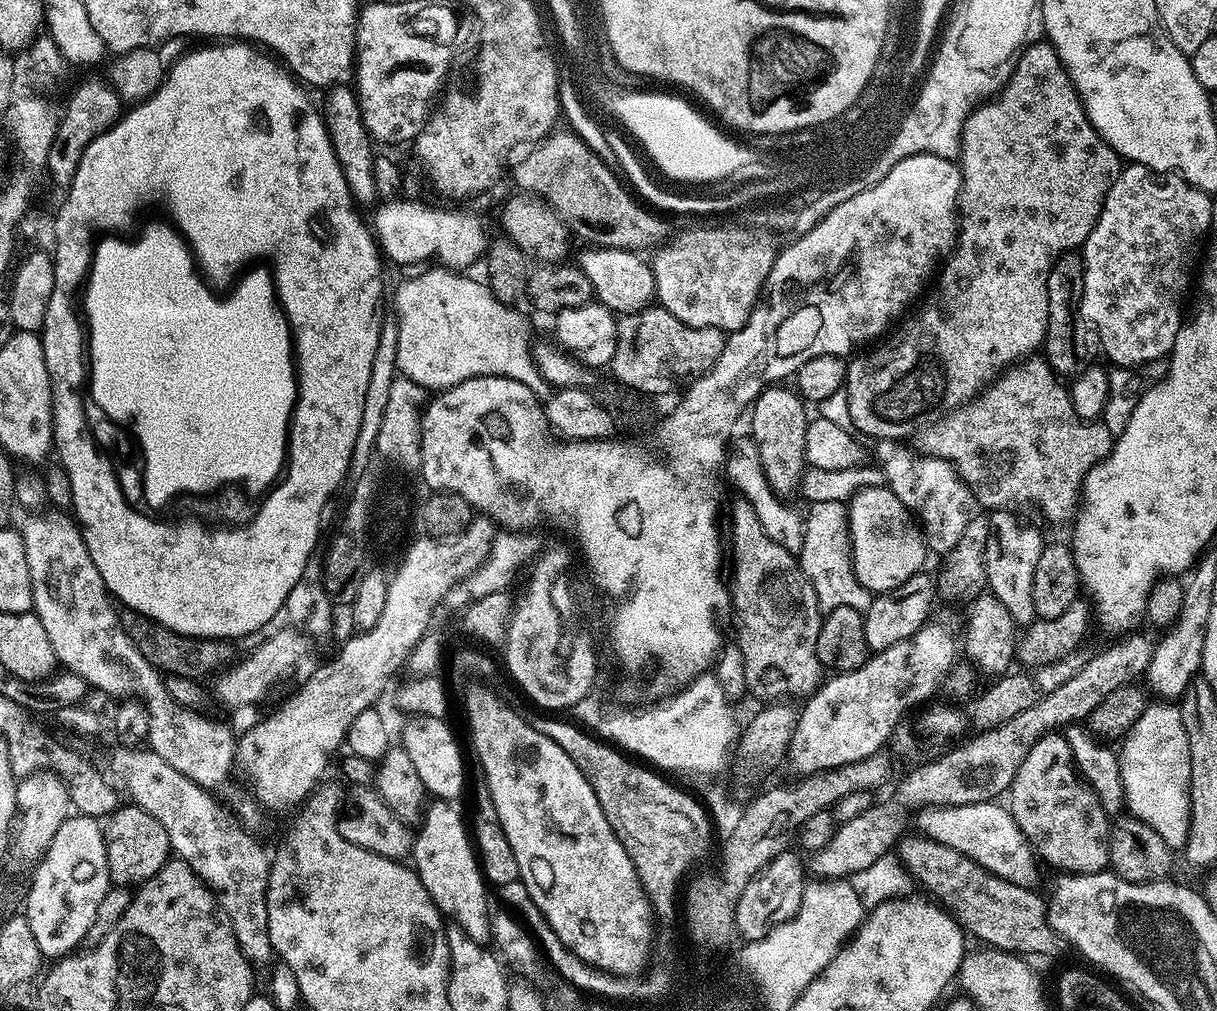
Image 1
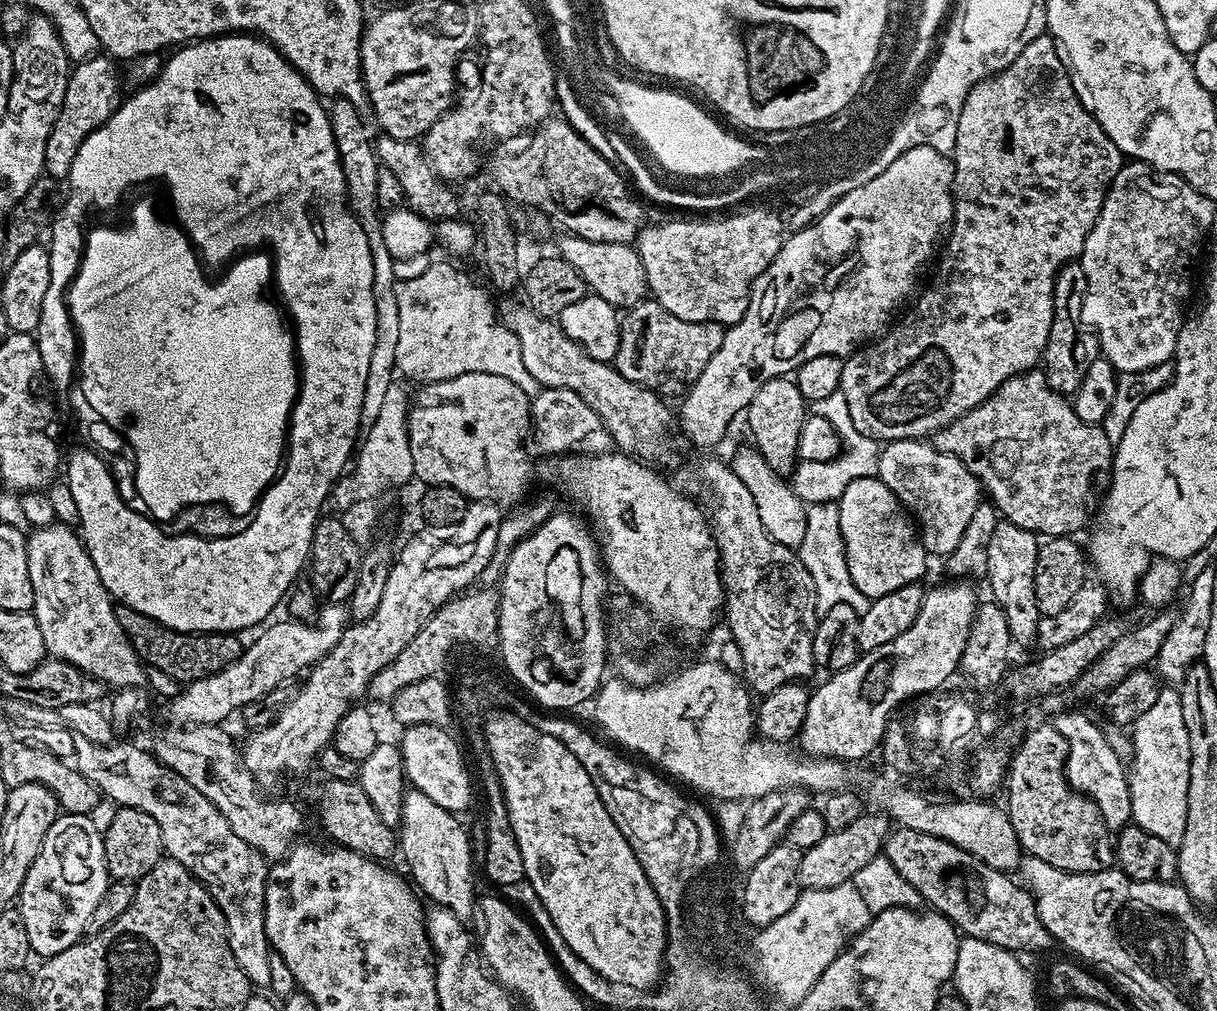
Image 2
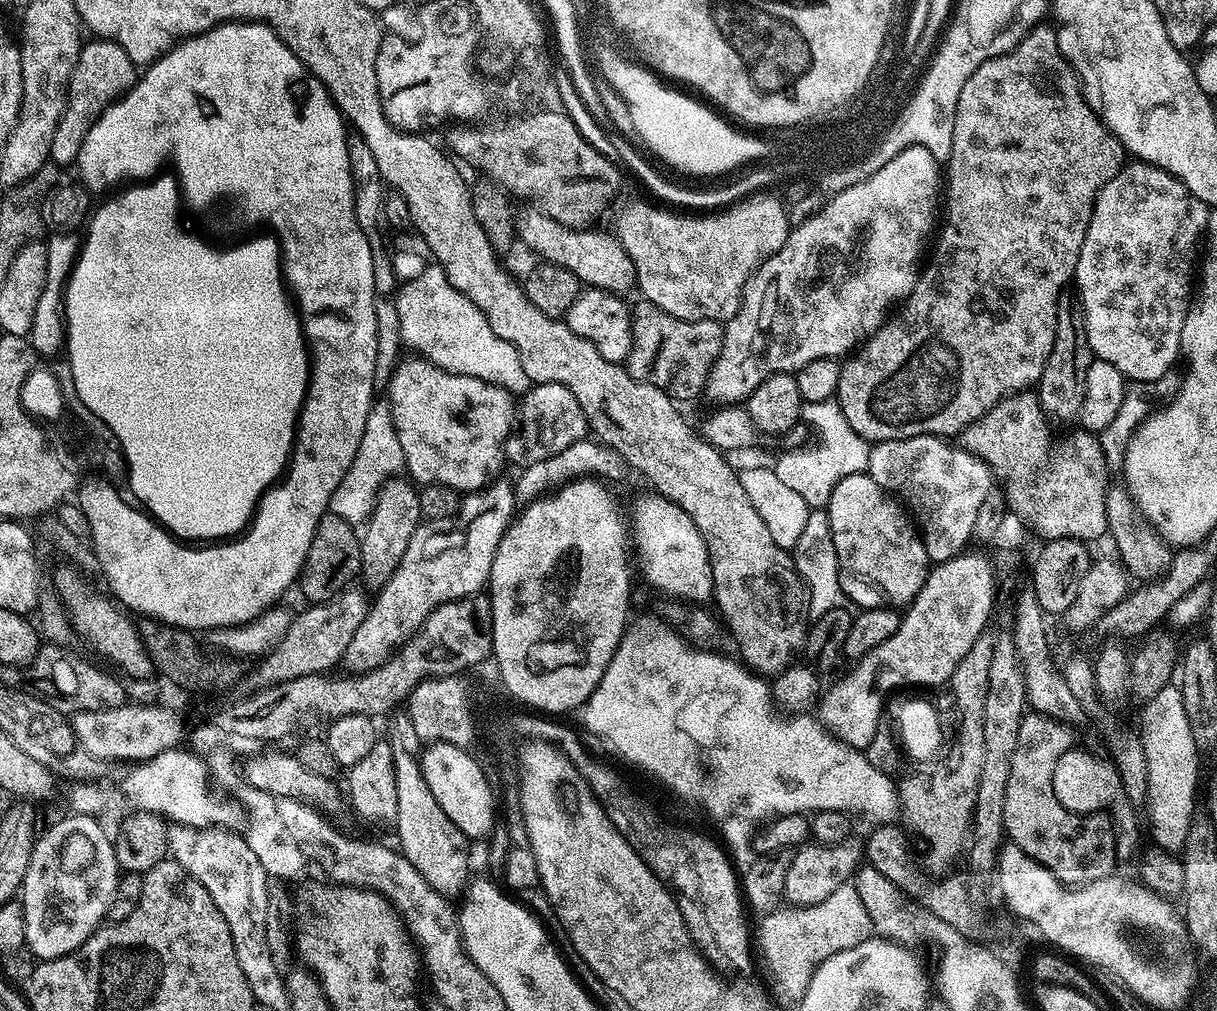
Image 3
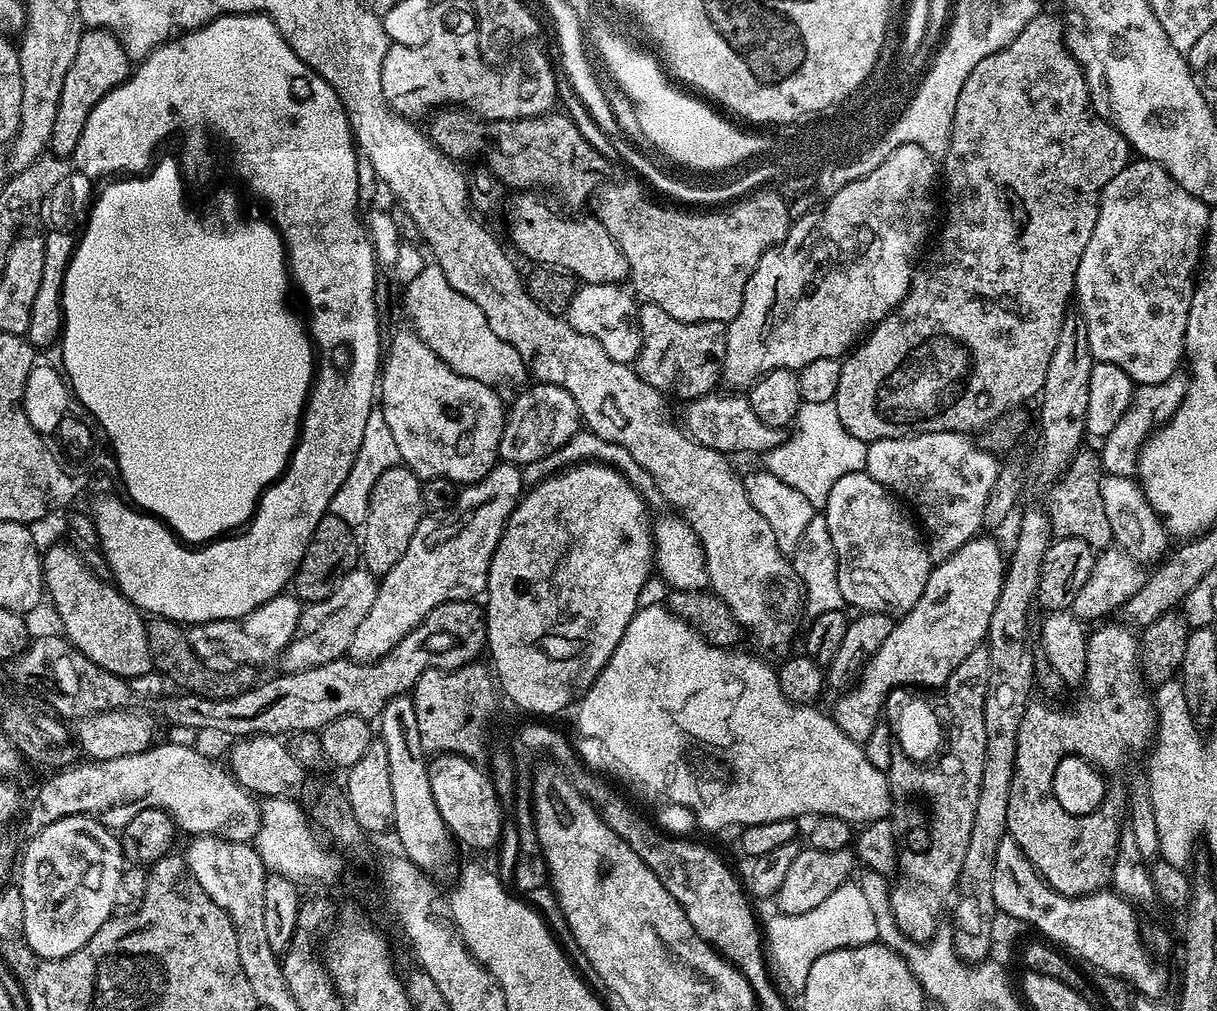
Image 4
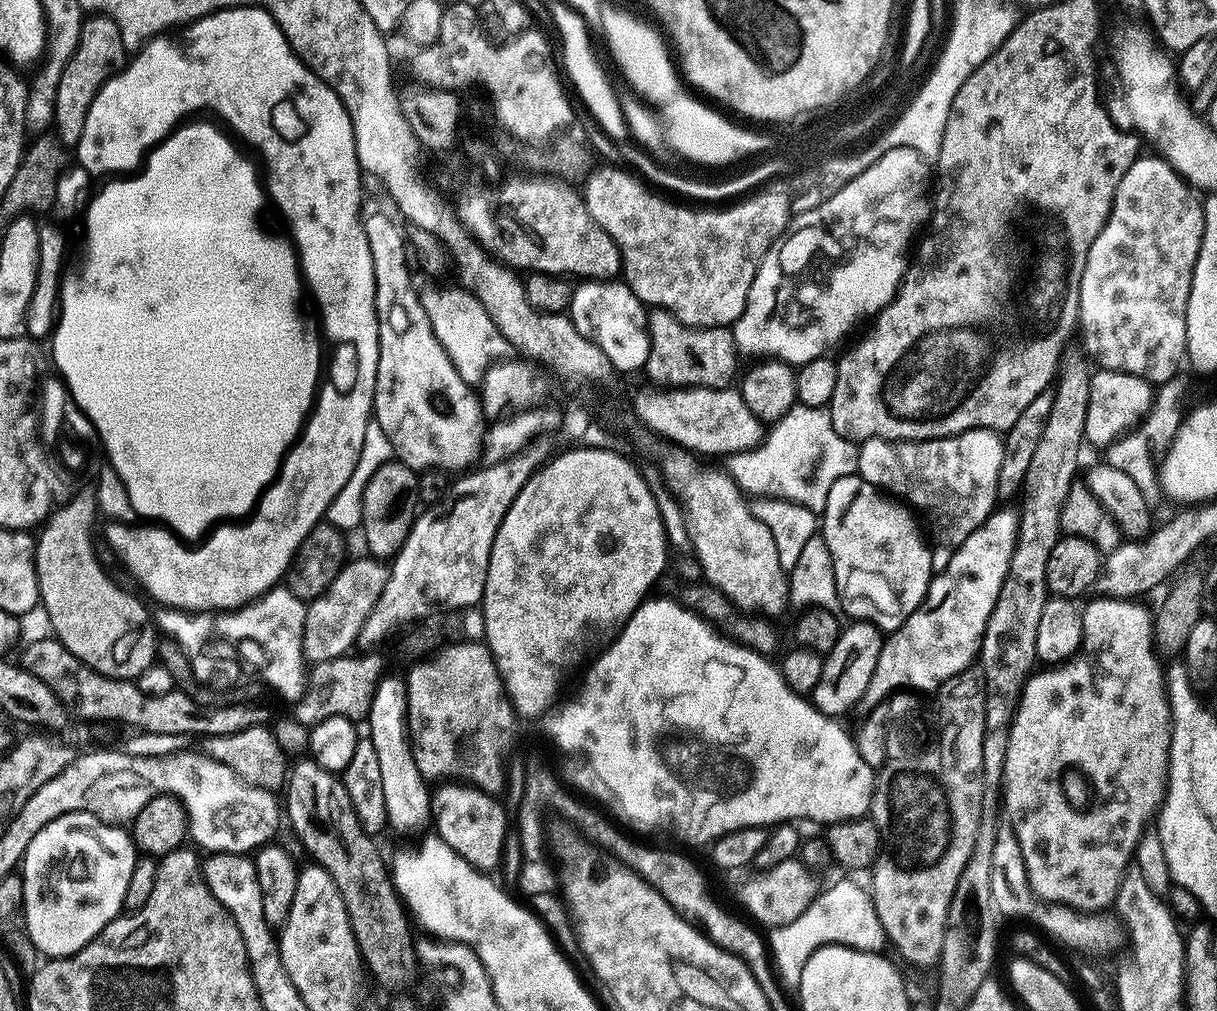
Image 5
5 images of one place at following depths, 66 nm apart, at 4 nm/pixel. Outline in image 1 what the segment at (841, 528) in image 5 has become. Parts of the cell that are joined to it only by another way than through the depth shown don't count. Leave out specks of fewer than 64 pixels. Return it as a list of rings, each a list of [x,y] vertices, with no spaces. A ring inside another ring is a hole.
[[[887,486],[863,488],[857,492],[848,504],[848,525],[852,531],[852,565],[856,577],[869,592],[892,592],[925,567],[924,559],[930,556],[930,549],[924,542],[923,531],[911,510]]]

